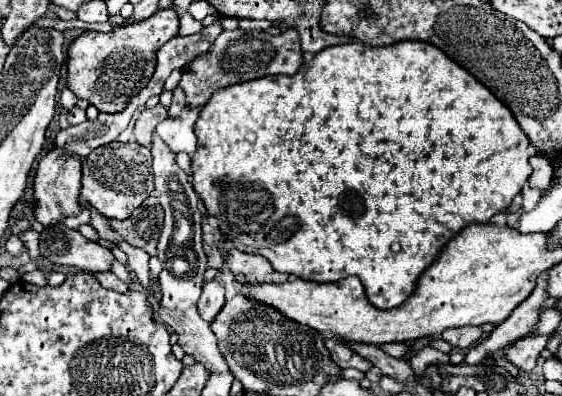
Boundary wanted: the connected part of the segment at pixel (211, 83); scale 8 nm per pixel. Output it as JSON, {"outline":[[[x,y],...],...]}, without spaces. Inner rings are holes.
{"outline":[[[291,26],[281,34],[271,34],[261,28],[223,30],[205,56],[199,54],[195,60],[189,62],[189,66],[183,72],[183,78],[179,80],[179,88],[185,92],[189,108],[201,108],[207,104],[207,100],[215,90],[263,76],[293,74],[301,64],[303,64],[303,52],[299,46],[299,34]]]}

